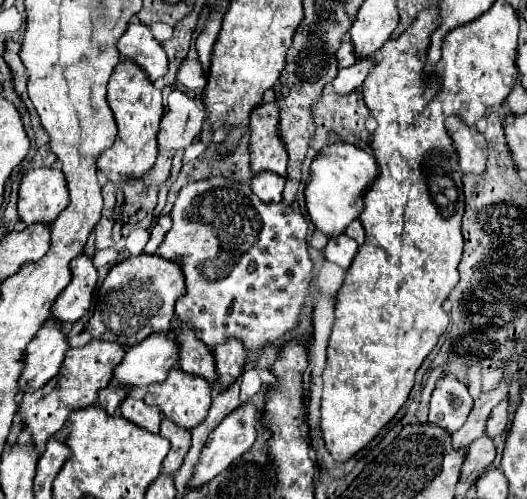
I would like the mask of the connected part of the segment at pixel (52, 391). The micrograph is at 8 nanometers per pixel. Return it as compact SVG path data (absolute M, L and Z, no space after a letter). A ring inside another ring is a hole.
M91 340L83 348L69 348L69 354L65 354L61 370L57 372L57 378L51 378L43 388L35 392L25 392L23 402L19 404L21 420L27 432L31 434L31 440L37 446L41 446L53 436L53 432L59 432L65 426L67 416L73 410L95 404L99 390L103 390L109 384L109 380L113 378L113 366L117 366L117 362L121 362L123 356L125 348L115 342Z

